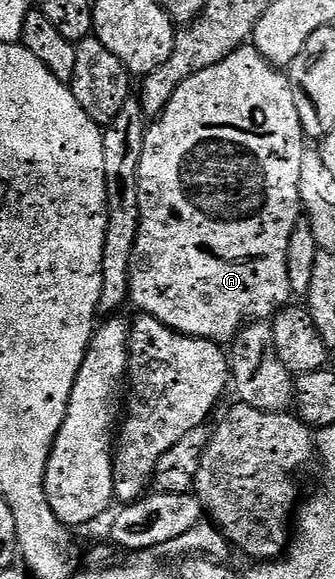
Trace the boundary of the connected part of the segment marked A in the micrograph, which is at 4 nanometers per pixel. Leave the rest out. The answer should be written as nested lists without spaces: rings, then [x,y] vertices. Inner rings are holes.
[[[244,44],[238,50],[232,50],[225,60],[213,64],[213,68],[205,68],[205,72],[197,72],[197,76],[189,76],[189,80],[185,80],[185,84],[181,84],[181,88],[173,92],[173,100],[169,100],[163,113],[148,125],[145,144],[141,148],[141,224],[129,268],[130,305],[135,305],[139,314],[148,314],[161,320],[161,324],[173,328],[178,334],[204,338],[220,344],[230,343],[244,325],[252,320],[274,318],[293,298],[289,284],[287,253],[289,236],[293,236],[293,228],[301,220],[299,185],[304,149],[305,135],[301,120],[297,116],[297,104],[293,104],[291,82],[282,69],[270,66],[261,56],[261,52],[255,50],[254,45]]]

